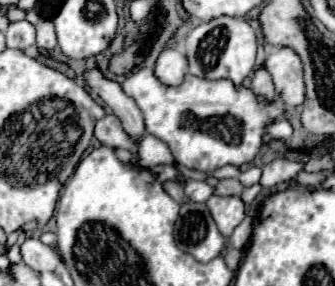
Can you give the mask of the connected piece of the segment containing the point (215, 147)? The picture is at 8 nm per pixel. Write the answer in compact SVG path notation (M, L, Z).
M141 68L125 78L123 90L141 108L147 134L163 140L181 166L207 174L227 164L239 168L253 162L263 148L265 128L287 114L287 108L279 96L265 102L259 100L251 88L233 86L233 82L225 78L207 80L187 74L181 86L171 88L163 86L151 68Z

